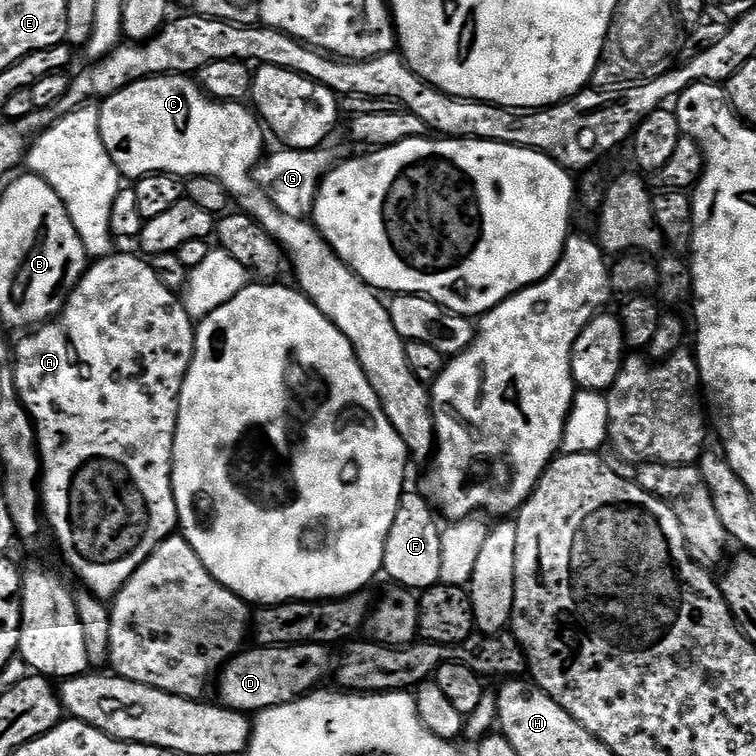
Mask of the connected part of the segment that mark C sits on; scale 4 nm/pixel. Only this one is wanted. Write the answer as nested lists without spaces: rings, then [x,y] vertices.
[[[148,76],[144,80],[134,82],[118,94],[107,96],[99,105],[100,133],[102,146],[106,146],[106,154],[118,166],[121,177],[130,178],[135,182],[144,176],[165,172],[171,176],[191,178],[193,176],[209,176],[222,186],[226,186],[229,197],[238,203],[239,211],[252,216],[270,234],[286,253],[290,272],[296,275],[295,283],[299,291],[338,330],[342,330],[344,337],[352,343],[356,350],[356,357],[370,382],[374,386],[374,394],[378,394],[378,402],[390,418],[390,426],[398,430],[398,438],[406,442],[408,455],[413,461],[431,461],[436,450],[436,427],[432,417],[432,401],[429,389],[418,378],[414,378],[414,370],[410,370],[410,362],[406,362],[406,342],[394,330],[394,322],[390,322],[388,305],[378,295],[377,289],[372,288],[363,278],[352,269],[338,254],[324,241],[324,235],[316,229],[315,223],[307,219],[299,220],[284,216],[282,210],[268,197],[268,193],[259,187],[255,178],[256,165],[265,155],[264,136],[266,129],[259,116],[247,103],[227,104],[221,100],[213,100],[204,93],[203,88],[192,76]]]

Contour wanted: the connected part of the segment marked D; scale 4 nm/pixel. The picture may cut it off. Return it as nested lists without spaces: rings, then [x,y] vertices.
[[[291,644],[285,648],[252,646],[252,649],[250,648],[241,651],[239,656],[235,656],[228,661],[218,676],[218,681],[220,680],[219,703],[223,707],[232,708],[235,712],[255,714],[279,704],[294,702],[301,696],[307,696],[309,692],[319,689],[323,685],[320,683],[327,676],[331,677],[334,672],[334,660],[332,664],[333,649],[326,644]]]

